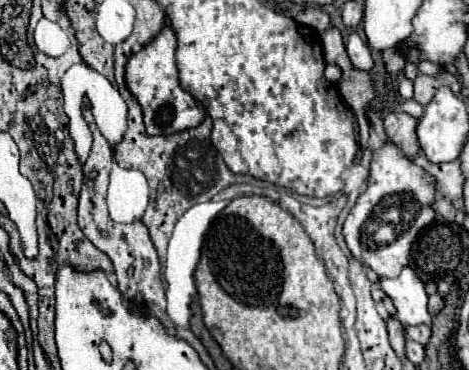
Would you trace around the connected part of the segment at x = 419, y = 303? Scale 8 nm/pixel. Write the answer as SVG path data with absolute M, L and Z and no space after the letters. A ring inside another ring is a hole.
M404 267L398 277L380 279L380 285L386 297L392 299L396 317L403 326L432 323L432 317L426 311L428 295L424 291L424 281L412 267Z

